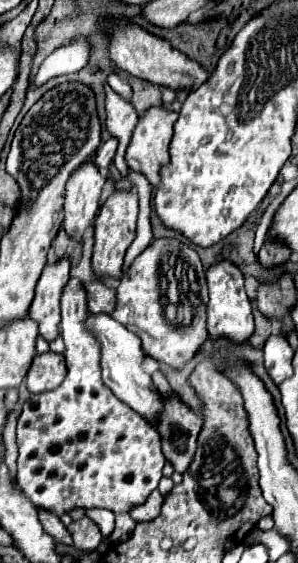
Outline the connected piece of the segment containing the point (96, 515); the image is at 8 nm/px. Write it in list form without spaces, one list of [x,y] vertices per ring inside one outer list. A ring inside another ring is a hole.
[[[90,509],[86,511],[86,517],[90,517],[102,531],[102,535],[106,537],[108,533],[112,533],[114,529],[114,513],[106,511],[106,509]]]

